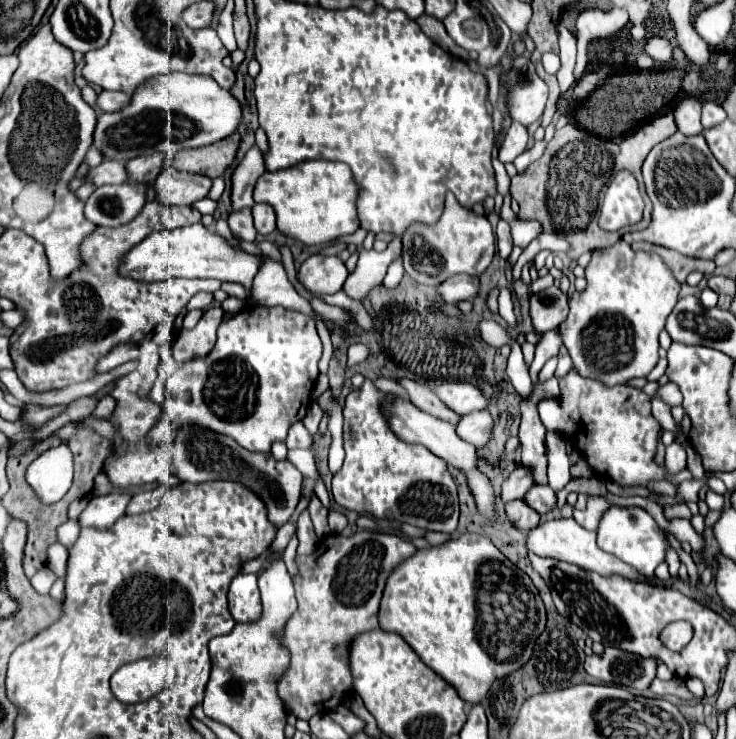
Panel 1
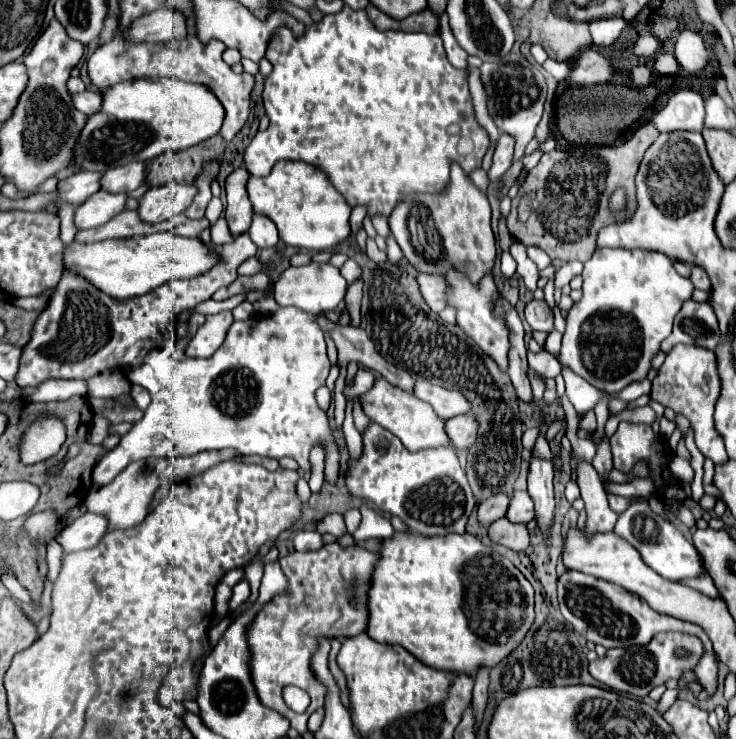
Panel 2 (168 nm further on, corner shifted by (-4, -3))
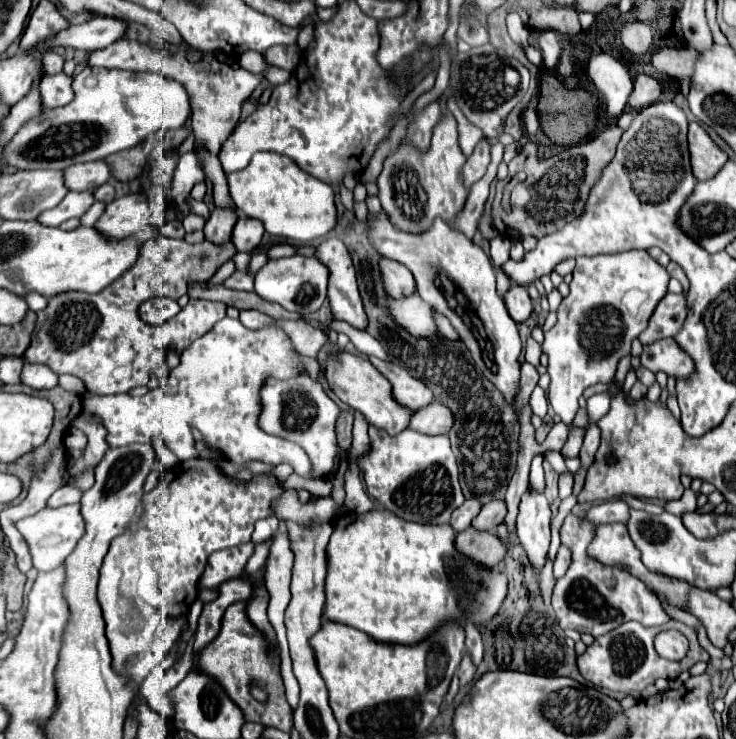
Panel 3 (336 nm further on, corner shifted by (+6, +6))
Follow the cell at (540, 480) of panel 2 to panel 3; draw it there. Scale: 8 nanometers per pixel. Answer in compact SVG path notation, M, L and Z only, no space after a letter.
M524 493L520 501L516 531L518 531L520 545L524 547L536 577L540 577L548 555L550 519L552 519L552 513L544 495Z

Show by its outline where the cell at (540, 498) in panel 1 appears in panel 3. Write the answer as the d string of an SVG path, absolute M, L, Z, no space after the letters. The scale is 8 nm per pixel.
M504 501L486 503L486 505L482 507L482 511L474 517L472 527L478 529L478 531L490 531L490 533L494 533L496 527L502 523L504 515L506 515L506 505L504 505Z

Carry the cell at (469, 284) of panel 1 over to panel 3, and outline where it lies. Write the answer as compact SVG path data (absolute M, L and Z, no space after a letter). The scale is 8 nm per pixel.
M382 257L378 261L378 269L386 295L408 295L410 291L416 291L414 277L410 275L410 271L406 271L406 267Z

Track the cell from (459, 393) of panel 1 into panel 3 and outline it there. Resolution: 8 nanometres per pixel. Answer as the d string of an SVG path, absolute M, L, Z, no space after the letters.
M370 357L370 363L392 383L392 395L402 407L418 409L434 399L432 391L422 381L414 379L406 369L394 363L386 363L378 357Z

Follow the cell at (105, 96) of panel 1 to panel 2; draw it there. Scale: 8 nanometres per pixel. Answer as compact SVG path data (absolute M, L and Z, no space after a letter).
M80 92L80 94L74 94L74 106L80 110L80 112L86 112L88 116L100 112L100 106L102 106L102 94L100 92Z

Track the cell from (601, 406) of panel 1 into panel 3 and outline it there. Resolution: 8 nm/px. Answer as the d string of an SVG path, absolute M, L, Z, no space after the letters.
M522 363L522 379L520 379L520 391L516 395L516 413L520 413L526 405L528 405L528 399L530 399L530 393L532 389L538 385L538 371L530 365L530 363Z

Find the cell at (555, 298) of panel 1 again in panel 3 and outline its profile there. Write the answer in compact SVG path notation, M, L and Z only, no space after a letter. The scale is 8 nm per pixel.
M512 285L506 293L504 293L504 305L508 309L508 315L516 321L516 323L524 323L530 313L532 313L532 301L530 295L524 287Z

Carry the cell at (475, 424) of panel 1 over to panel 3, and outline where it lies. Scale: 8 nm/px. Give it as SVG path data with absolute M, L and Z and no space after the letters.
M432 401L430 405L412 413L408 429L424 435L446 435L452 425L454 425L452 411L440 401Z

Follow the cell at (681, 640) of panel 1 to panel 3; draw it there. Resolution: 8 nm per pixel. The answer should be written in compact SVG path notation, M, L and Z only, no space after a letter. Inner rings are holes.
M672 619L666 625L656 627L656 629L654 627L642 627L636 621L628 621L628 623L622 623L618 629L602 635L602 637L596 637L594 643L578 657L578 669L580 669L582 677L586 681L590 681L596 689L628 693L628 691L642 691L644 687L652 685L660 677L672 681L676 677L680 677L682 673L686 673L696 661L708 661L708 659L710 659L710 655L708 655L708 651L704 651L700 647L696 631L690 629L690 627L686 627L680 621ZM666 629L678 629L690 641L688 655L682 661L668 661L668 659L664 659L664 657L660 657L656 653L656 649L654 649L654 637L660 631L666 631Z

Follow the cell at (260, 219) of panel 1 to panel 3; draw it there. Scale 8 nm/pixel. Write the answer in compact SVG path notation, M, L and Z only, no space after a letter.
M240 215L234 231L232 231L232 243L236 247L236 251L244 251L244 253L252 253L260 241L262 241L262 223L258 223L258 219L246 219L246 215Z

